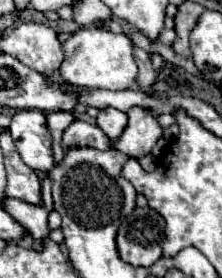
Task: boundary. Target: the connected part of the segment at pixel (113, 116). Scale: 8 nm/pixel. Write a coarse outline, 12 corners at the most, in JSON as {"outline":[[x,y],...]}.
{"outline":[[113,108],[99,110],[97,126],[119,138],[127,126],[127,114]]}

